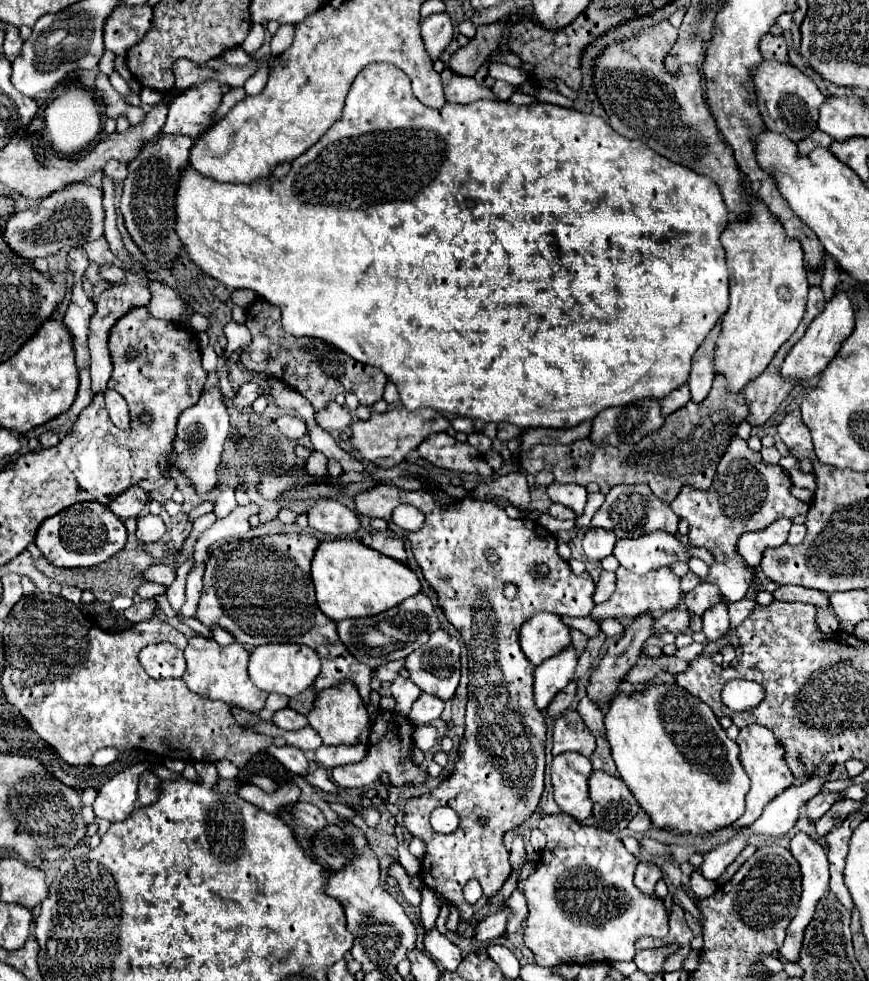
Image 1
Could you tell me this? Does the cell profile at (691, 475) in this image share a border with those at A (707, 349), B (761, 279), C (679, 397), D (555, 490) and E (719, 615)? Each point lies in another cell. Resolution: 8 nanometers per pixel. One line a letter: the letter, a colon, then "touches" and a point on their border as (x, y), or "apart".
A: touches (707, 395)
B: touches (725, 384)
C: touches (677, 409)
D: touches (569, 482)
E: apart

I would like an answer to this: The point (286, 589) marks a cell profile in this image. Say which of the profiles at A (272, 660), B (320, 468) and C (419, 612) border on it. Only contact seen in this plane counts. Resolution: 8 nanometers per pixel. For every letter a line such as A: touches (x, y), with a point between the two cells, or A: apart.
A: touches (301, 644)
B: apart
C: touches (349, 651)

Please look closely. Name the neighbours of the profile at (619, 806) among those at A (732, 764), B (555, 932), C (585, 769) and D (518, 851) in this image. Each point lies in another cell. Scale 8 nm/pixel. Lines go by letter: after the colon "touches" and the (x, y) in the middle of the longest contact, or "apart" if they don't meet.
A: touches (630, 791)
B: touches (607, 829)
C: touches (589, 793)
D: apart

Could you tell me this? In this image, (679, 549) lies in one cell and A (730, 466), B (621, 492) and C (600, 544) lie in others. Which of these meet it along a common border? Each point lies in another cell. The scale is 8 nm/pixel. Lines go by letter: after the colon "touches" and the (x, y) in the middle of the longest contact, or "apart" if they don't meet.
A: touches (706, 549)
B: touches (647, 533)
C: touches (614, 546)

